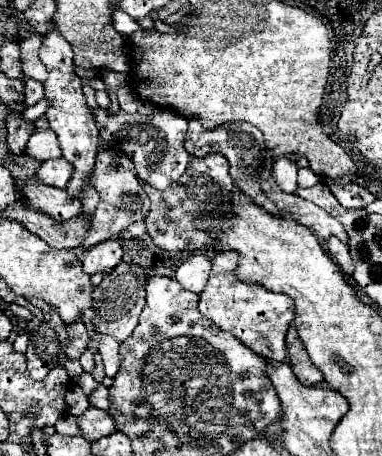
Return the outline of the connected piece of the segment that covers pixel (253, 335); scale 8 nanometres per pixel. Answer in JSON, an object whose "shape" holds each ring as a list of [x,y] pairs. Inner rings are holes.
{"shape":[[[235,250],[231,252],[219,252],[211,262],[213,270],[209,276],[209,282],[205,290],[199,294],[199,310],[205,318],[213,320],[221,330],[231,332],[235,338],[239,338],[245,346],[255,350],[257,354],[283,362],[287,360],[287,346],[285,346],[285,334],[293,322],[293,298],[287,294],[275,294],[265,290],[259,284],[249,284],[237,278],[237,260],[239,254]]]}

